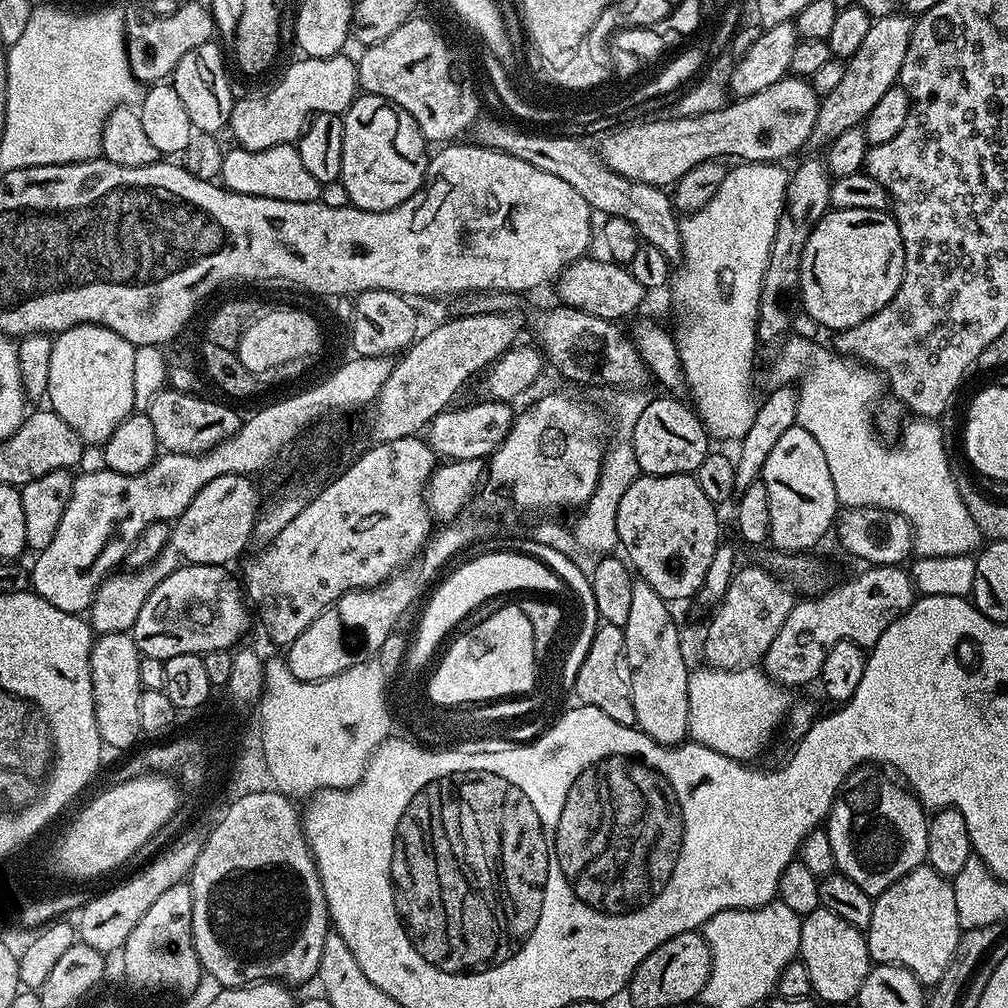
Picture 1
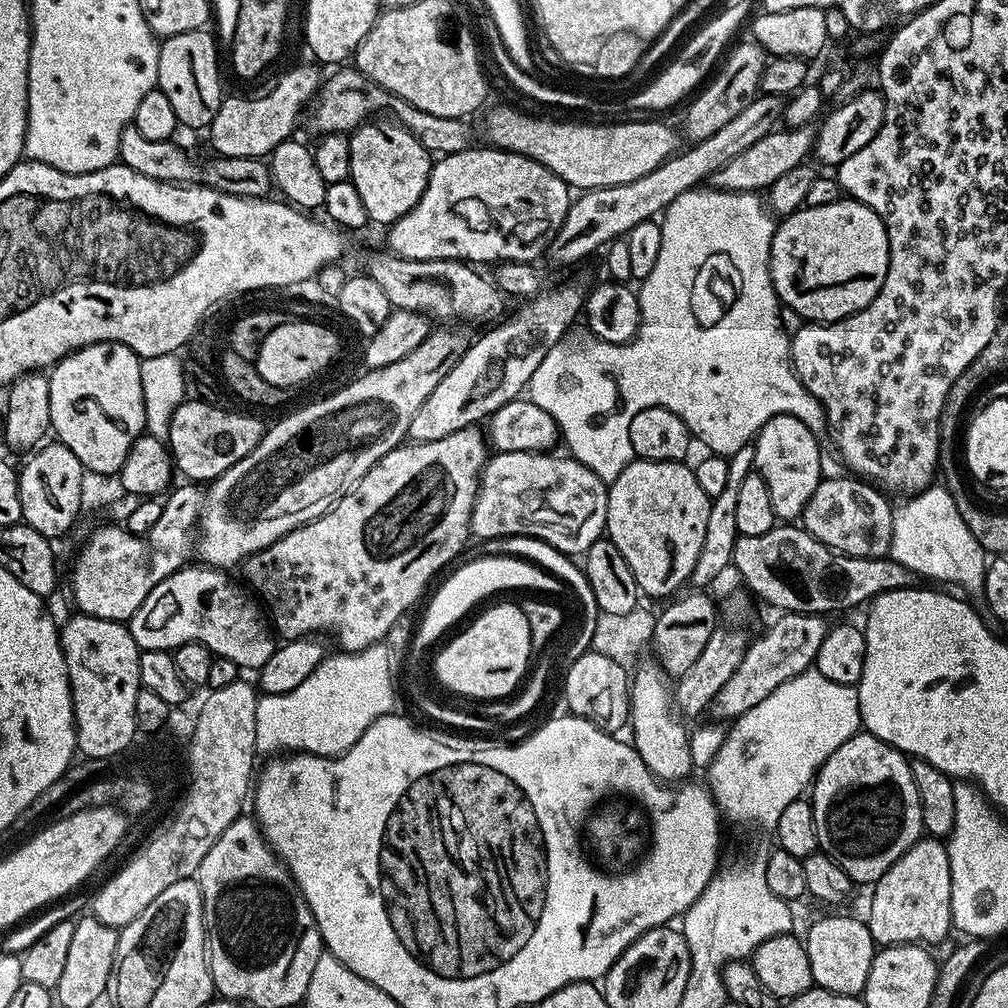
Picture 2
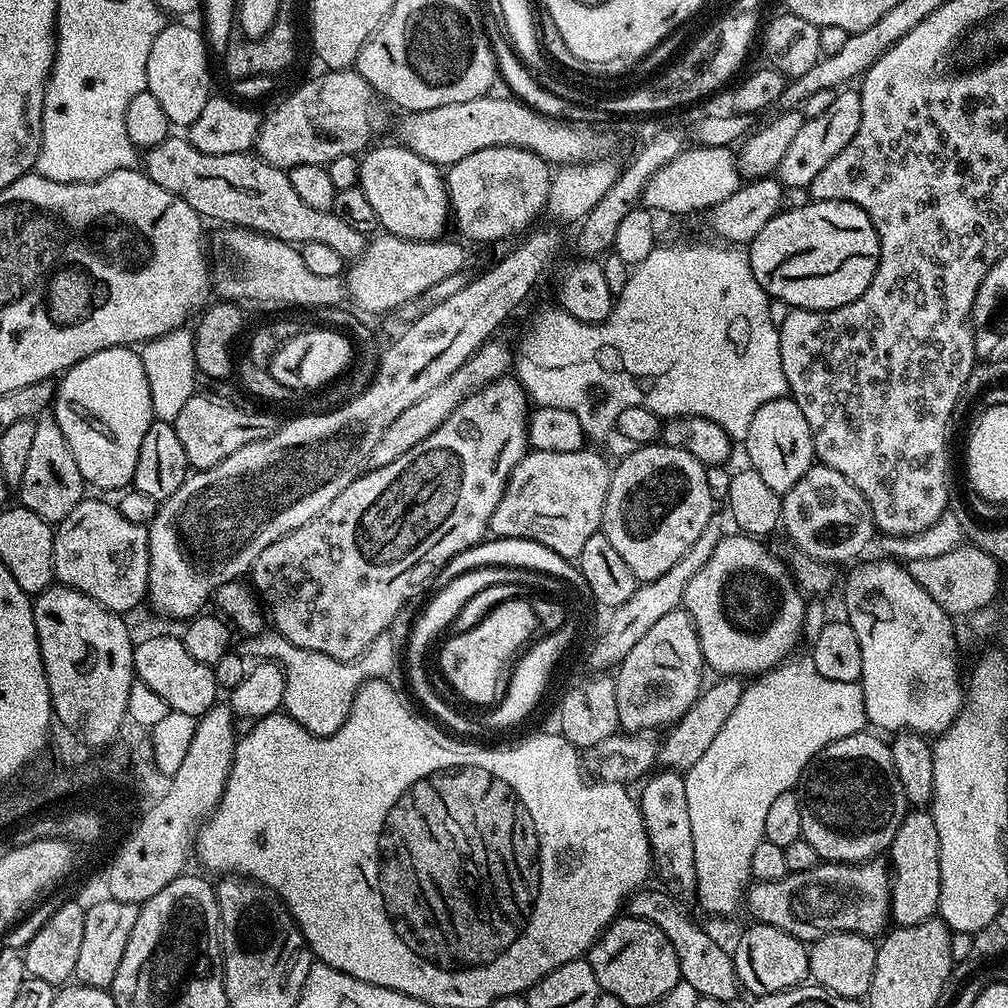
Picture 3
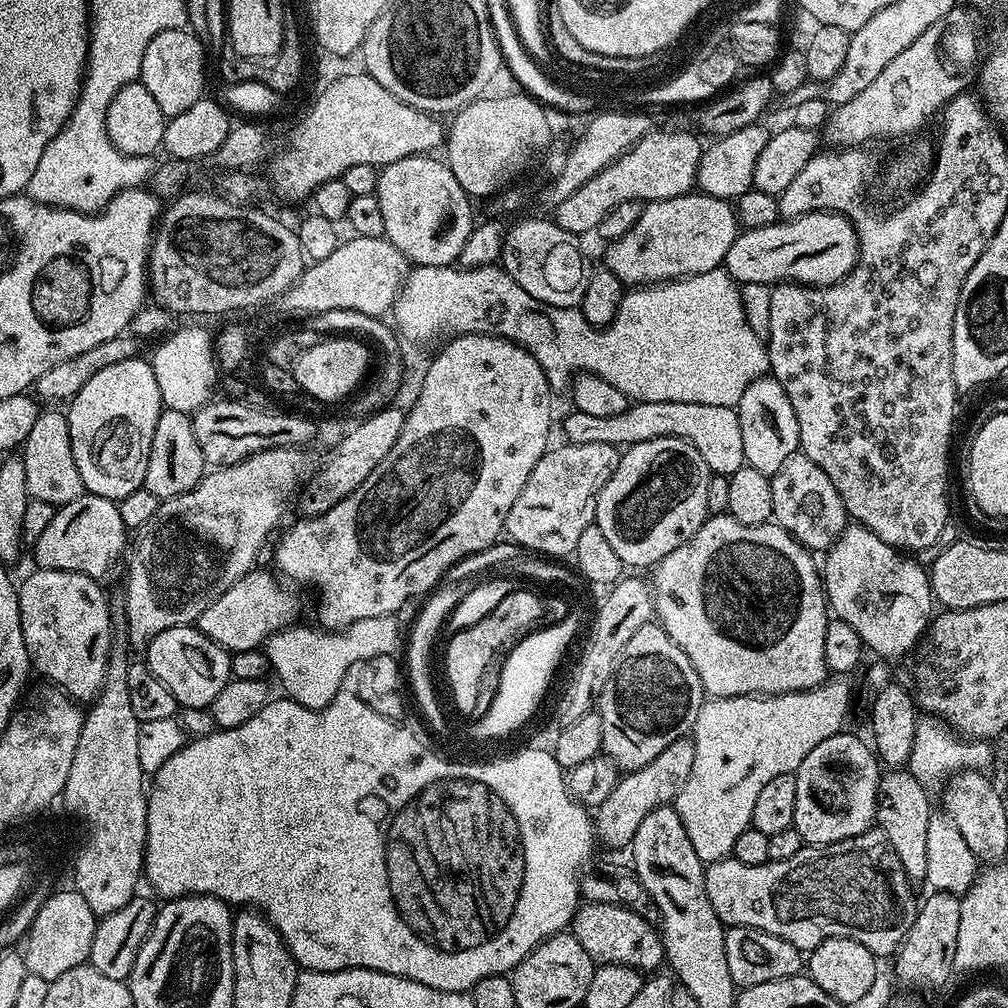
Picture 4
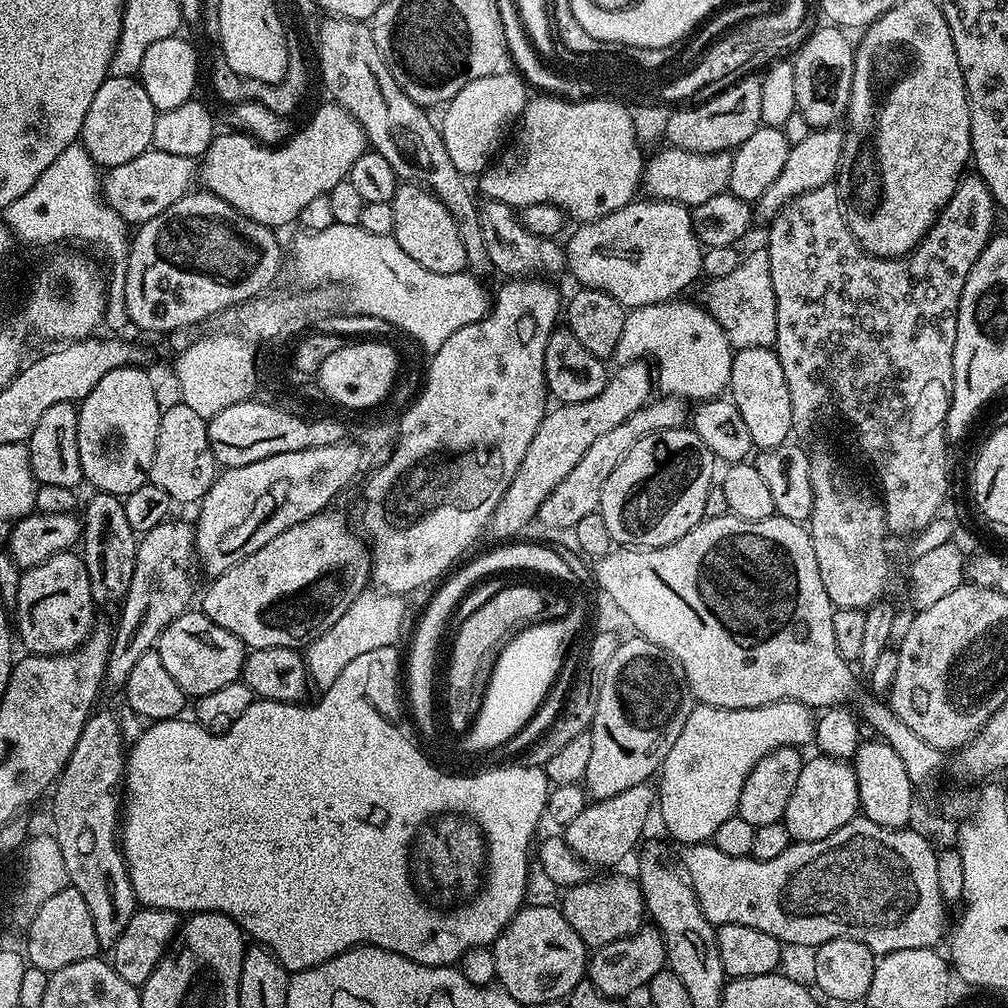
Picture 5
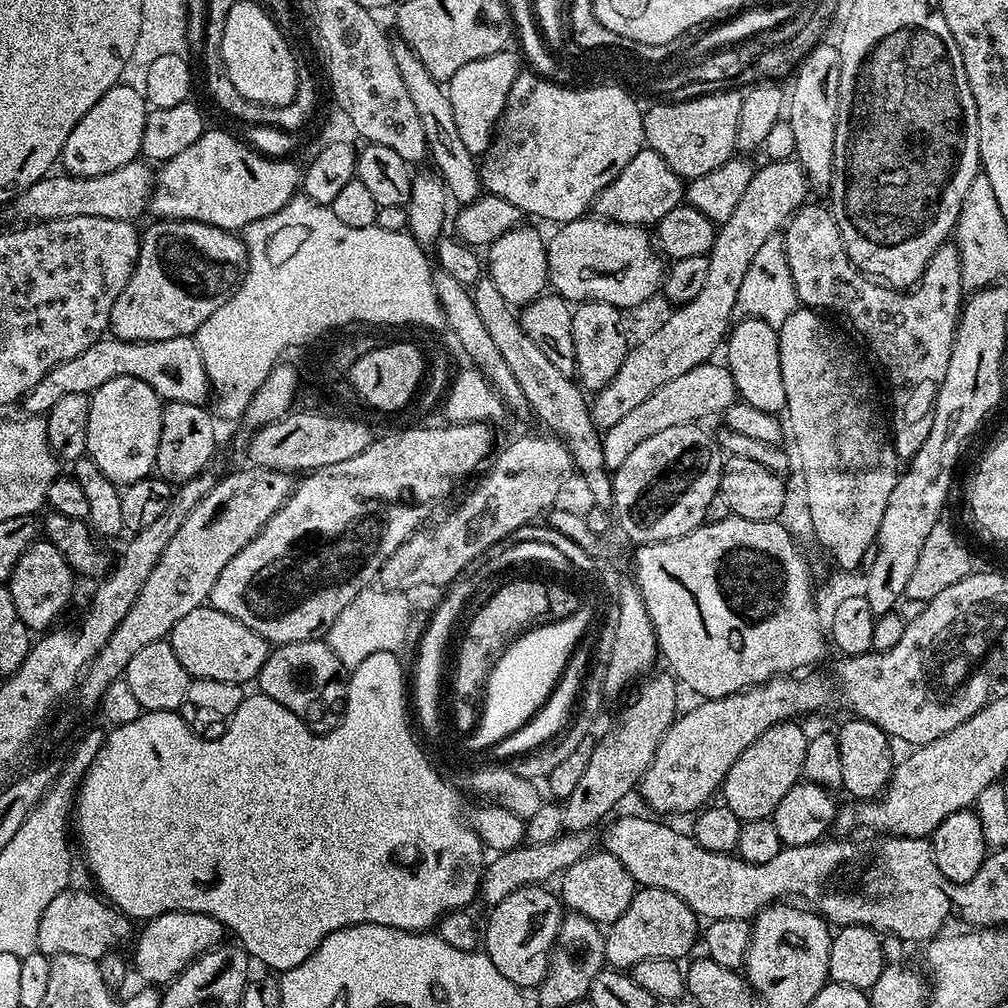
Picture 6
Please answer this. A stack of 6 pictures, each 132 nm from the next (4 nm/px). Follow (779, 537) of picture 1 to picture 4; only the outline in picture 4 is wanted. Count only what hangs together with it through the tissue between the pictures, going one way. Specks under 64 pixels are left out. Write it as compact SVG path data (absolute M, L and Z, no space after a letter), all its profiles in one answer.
M771 374L760 376L748 387L746 394L742 394L738 411L747 467L762 470L762 474L768 477L773 476L800 447L798 418L794 414L794 406L790 406L790 398L786 398L786 390L782 390Z

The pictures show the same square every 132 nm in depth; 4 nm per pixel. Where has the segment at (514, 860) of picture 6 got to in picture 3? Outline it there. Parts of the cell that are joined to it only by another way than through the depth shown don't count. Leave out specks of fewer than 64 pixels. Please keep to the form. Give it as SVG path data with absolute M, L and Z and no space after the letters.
M726 676L717 679L717 684L712 684L703 689L697 700L693 702L680 720L672 724L667 729L668 737L661 739L658 764L664 770L687 770L694 766L694 762L698 762L698 758L702 758L702 754L706 754L710 742L714 742L718 730L722 730L723 723L726 718L730 718L731 711L734 706L738 706L738 702L742 698L746 684L743 679L735 676Z

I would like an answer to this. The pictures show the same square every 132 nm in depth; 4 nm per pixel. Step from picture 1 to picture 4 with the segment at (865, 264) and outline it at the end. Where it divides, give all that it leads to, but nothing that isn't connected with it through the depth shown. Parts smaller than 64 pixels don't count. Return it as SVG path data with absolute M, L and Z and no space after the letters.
M808 212L793 220L781 219L761 228L737 232L734 246L726 250L723 269L743 286L760 283L769 286L799 282L809 286L837 284L854 270L860 257L856 226L838 212Z

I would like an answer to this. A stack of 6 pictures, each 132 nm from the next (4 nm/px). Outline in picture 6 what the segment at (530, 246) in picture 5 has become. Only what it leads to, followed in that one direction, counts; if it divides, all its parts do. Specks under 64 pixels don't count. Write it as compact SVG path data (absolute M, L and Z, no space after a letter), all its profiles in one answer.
M403 42L392 44L394 66L398 66L398 74L402 74L402 82L410 94L410 102L414 102L414 110L418 110L418 118L422 118L422 130L426 130L426 146L428 156L432 160L431 167L435 169L444 187L448 189L449 197L457 200L457 205L472 204L481 195L480 169L477 157L470 150L458 134L458 125L454 123L454 106L450 106L450 98L442 87L441 81L433 78L430 70L422 66L418 54Z

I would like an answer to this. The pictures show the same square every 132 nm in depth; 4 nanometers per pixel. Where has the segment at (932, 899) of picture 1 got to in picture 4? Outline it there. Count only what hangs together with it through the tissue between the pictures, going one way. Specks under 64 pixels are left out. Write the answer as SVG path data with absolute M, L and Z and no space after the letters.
M888 770L880 777L880 793L876 799L876 824L886 834L890 846L898 854L909 880L926 881L926 830L934 815L928 809L929 789L924 788L907 770Z

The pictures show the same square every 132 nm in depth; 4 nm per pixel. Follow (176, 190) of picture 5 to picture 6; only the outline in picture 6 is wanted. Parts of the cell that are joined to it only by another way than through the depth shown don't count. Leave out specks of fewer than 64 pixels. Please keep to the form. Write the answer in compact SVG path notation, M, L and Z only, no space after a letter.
M137 158L110 170L110 174L97 176L69 176L49 174L22 190L10 202L12 216L16 222L39 222L61 220L62 218L118 218L119 220L139 221L143 212L147 213L152 199L154 183L153 169L143 159Z

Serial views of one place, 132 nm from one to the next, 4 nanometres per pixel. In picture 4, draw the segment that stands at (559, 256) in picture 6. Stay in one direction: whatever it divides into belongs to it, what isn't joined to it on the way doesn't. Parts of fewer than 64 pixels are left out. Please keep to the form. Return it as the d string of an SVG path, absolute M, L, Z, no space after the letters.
M693 190L678 198L653 200L644 204L644 213L638 218L638 222L634 222L634 226L630 226L630 230L626 230L626 234L607 245L606 268L625 286L651 286L686 276L706 274L723 265L726 250L734 246L734 238L741 228L737 209L729 201L717 196L705 196L699 190Z

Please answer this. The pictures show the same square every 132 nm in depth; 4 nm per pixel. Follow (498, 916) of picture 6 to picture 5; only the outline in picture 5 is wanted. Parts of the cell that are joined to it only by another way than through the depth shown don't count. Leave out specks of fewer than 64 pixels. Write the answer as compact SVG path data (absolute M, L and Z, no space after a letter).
M530 904L521 907L496 941L490 945L490 950L494 954L496 980L499 987L504 988L510 994L510 998L516 1000L517 1005L542 1006L551 1000L563 1001L572 993L574 986L578 986L578 982L585 979L590 952L582 942L582 938L574 934L574 926L566 922L564 913L559 907L551 908L548 904Z

